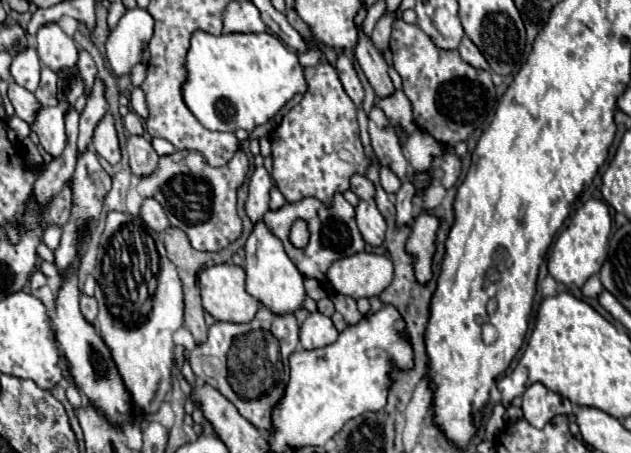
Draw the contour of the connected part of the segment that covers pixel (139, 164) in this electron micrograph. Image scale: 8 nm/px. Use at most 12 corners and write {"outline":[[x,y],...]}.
{"outline":[[130,137],[126,151],[134,175],[156,169],[158,155],[146,137]]}

